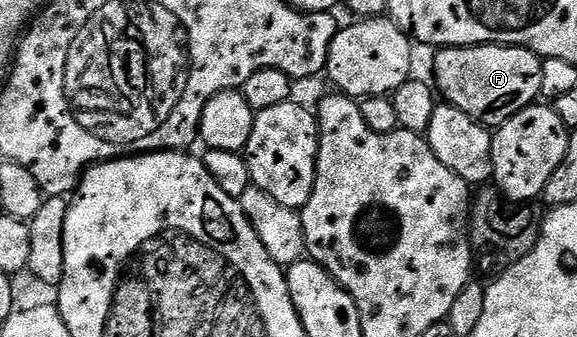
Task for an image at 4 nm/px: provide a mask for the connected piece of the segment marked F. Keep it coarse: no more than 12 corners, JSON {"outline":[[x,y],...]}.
{"outline":[[483,43],[435,55],[437,94],[487,129],[541,96],[543,58]]}

